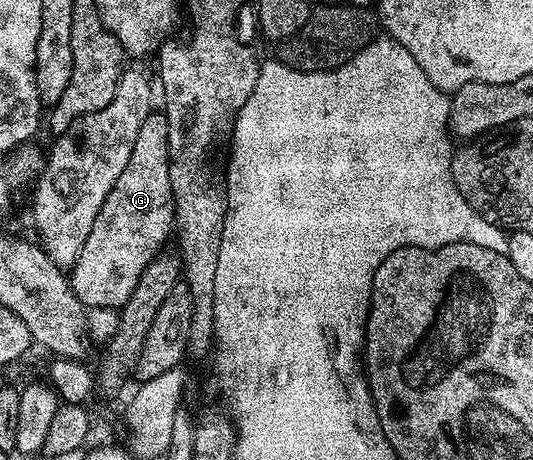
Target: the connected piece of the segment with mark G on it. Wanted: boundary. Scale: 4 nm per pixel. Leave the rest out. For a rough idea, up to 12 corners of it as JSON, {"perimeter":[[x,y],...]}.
{"perimeter":[[143,119],[71,270],[117,309],[175,225],[169,121]]}

